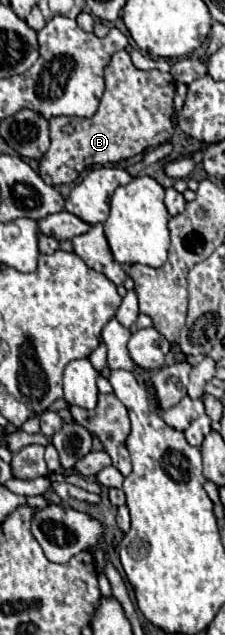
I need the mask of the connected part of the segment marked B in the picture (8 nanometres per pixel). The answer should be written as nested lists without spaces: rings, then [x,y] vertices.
[[[118,51],[112,55],[112,61],[106,67],[104,73],[106,79],[106,91],[100,101],[98,111],[88,119],[68,119],[68,117],[52,117],[50,119],[50,147],[44,153],[44,157],[38,161],[38,173],[48,185],[62,185],[72,183],[82,173],[82,169],[90,165],[106,165],[106,163],[118,163],[124,159],[130,159],[134,155],[140,155],[146,147],[158,147],[172,139],[174,135],[174,79],[170,73],[162,73],[158,69],[140,71],[132,65],[132,59],[126,51]]]

